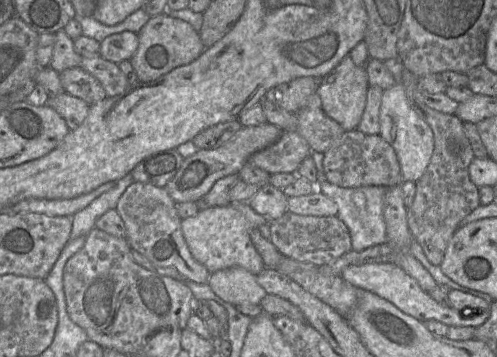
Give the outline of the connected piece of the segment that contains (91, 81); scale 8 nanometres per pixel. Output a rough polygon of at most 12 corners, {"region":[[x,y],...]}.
{"region":[[81,67],[59,73],[65,92],[89,105],[107,97]]}

